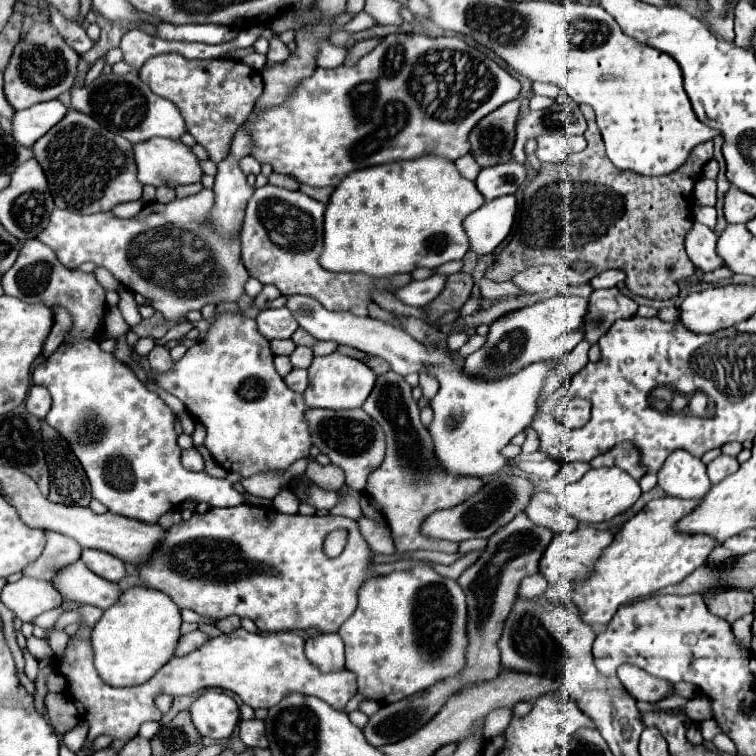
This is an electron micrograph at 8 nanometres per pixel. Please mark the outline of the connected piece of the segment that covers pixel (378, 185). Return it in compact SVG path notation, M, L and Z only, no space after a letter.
M438 156L356 170L330 196L324 214L324 248L318 260L330 272L362 272L372 278L462 260L468 250L462 222L482 204L484 196L476 184L462 178L454 162Z

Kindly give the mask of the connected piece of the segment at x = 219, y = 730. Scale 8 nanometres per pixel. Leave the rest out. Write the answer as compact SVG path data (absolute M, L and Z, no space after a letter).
M206 690L198 696L190 706L190 714L196 730L214 740L228 738L240 718L236 702L220 690Z

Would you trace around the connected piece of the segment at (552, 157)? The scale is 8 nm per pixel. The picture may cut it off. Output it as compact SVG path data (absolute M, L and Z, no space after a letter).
M546 132L546 134L540 134L536 140L538 140L536 156L544 164L546 162L548 164L560 164L572 152L570 142L568 142L568 138L562 132Z

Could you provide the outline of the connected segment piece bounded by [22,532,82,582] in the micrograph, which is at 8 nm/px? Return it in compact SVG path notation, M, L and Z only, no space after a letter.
M46 532L44 552L40 554L38 560L34 560L22 570L22 576L52 582L52 576L56 572L80 560L80 552L82 552L82 546L76 540L62 536L58 532Z

